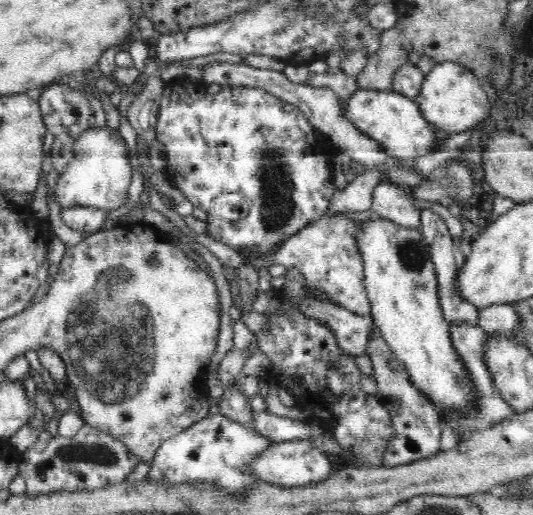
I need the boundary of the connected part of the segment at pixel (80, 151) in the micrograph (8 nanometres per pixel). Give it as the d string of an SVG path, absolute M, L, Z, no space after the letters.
M107 126L84 130L77 137L72 148L73 159L56 180L54 196L60 208L95 207L109 211L117 210L126 203L134 173L129 149L122 140Z

